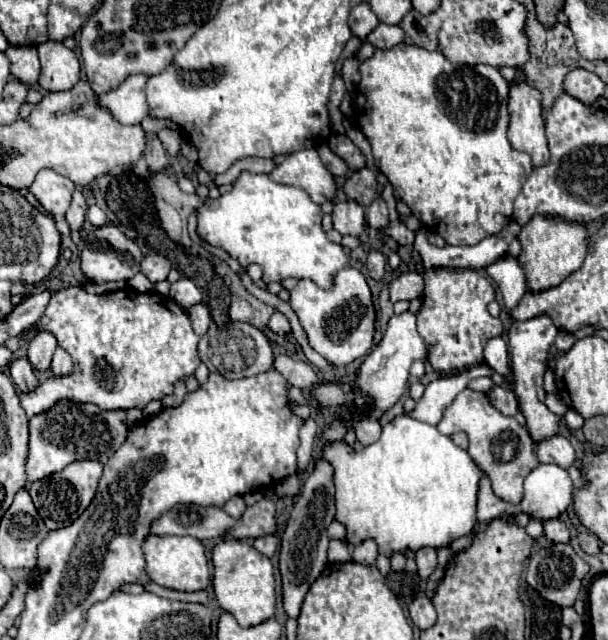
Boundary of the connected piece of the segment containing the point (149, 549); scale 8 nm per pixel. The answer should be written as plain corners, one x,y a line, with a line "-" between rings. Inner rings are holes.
151,536
143,544
145,556
145,572
159,586
181,590
181,592
197,592
205,590
209,584
209,564
205,556
205,548
197,538
191,536

